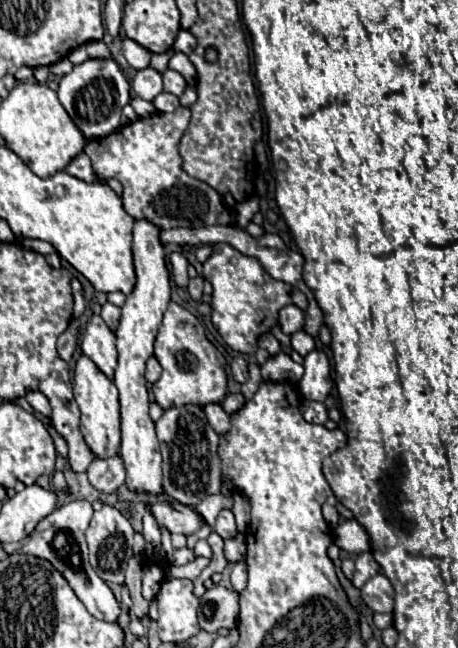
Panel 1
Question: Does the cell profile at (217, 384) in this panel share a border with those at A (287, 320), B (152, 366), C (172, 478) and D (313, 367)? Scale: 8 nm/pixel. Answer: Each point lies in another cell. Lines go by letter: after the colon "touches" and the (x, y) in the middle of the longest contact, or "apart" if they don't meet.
A: apart
B: touches (160, 366)
C: touches (185, 404)
D: apart

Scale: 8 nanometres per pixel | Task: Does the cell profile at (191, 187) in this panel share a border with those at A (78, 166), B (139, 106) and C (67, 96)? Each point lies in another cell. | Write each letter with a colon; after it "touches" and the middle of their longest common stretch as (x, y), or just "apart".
A: touches (90, 164)
B: touches (147, 117)
C: touches (102, 137)

